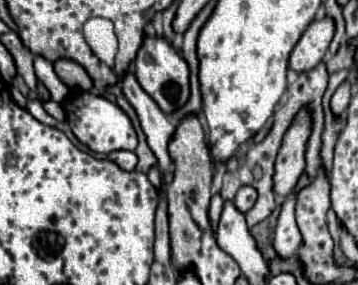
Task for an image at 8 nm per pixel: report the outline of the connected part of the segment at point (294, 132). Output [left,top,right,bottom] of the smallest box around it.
[274,111,310,197]

